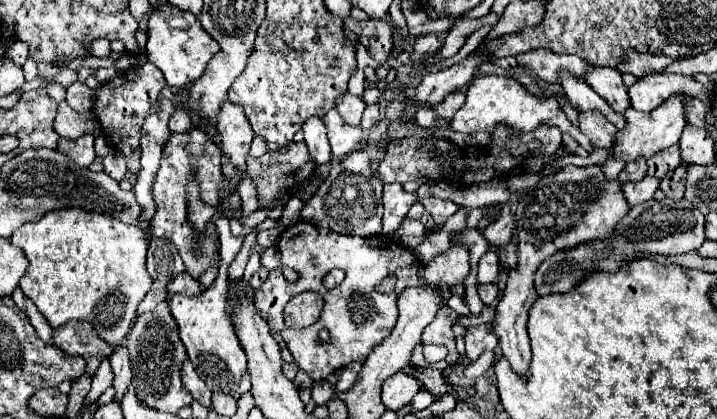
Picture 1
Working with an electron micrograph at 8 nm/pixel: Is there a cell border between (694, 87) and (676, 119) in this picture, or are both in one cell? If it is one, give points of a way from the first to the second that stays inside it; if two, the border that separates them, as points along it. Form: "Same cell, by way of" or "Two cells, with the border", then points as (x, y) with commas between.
Two cells, with the border (630, 106), (636, 111), (646, 114), (654, 111), (656, 107), (662, 105), (674, 93), (687, 93), (692, 97)

